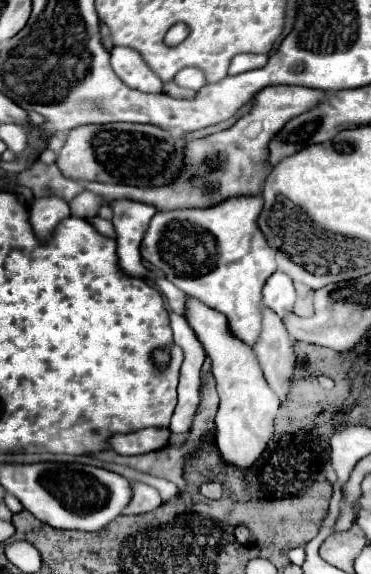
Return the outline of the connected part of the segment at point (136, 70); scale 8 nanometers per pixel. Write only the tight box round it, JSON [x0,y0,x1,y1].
[111,46,163,92]

